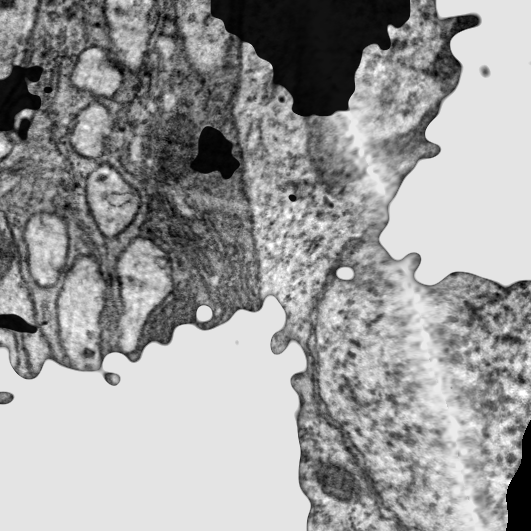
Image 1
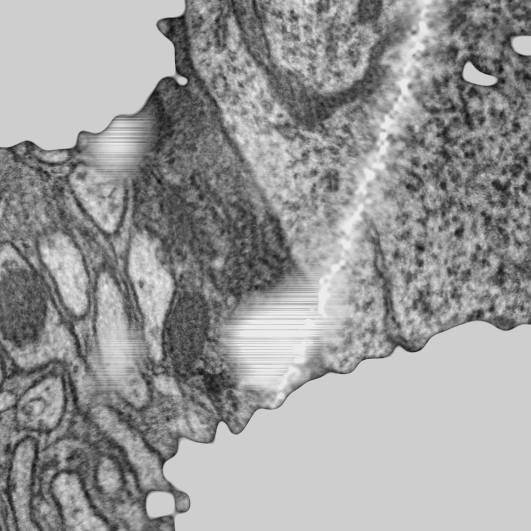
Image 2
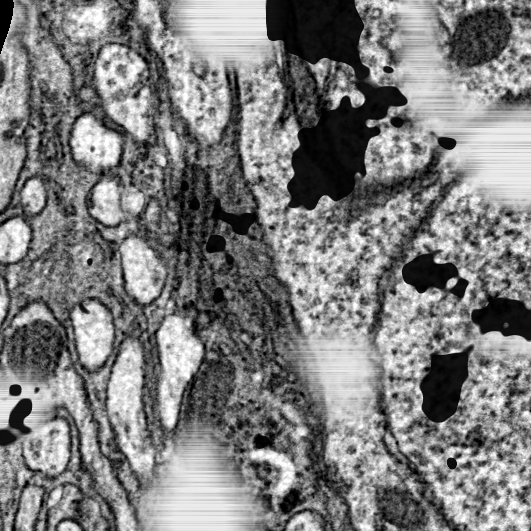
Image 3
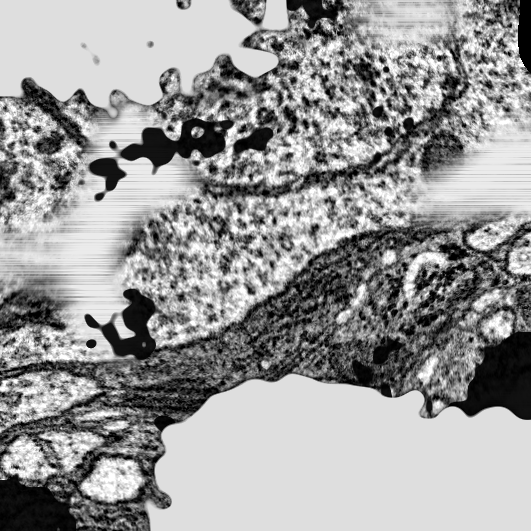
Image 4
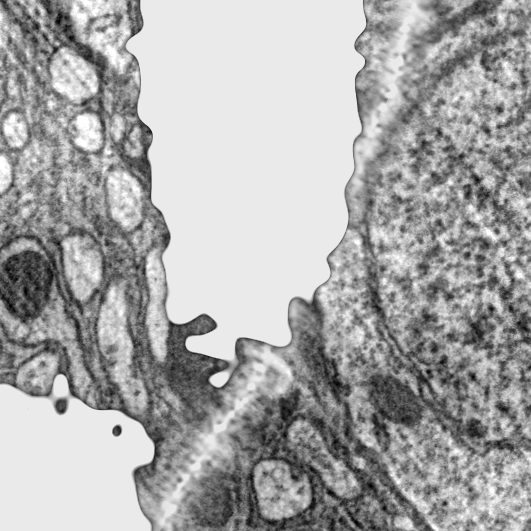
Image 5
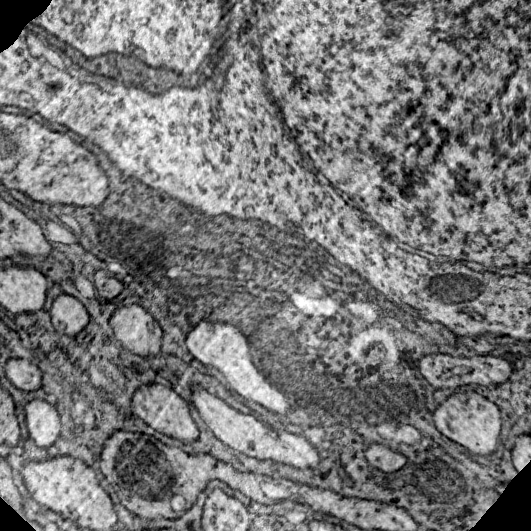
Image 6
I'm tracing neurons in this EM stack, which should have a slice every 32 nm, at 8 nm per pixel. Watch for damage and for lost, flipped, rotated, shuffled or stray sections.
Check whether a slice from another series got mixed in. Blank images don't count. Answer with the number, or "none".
none

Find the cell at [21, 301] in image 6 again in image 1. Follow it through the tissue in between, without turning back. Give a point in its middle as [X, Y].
[93, 71]

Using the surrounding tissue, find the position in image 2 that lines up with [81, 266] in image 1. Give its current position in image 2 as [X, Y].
[102, 280]

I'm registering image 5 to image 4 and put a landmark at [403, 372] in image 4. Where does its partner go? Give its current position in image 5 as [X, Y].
[176, 367]

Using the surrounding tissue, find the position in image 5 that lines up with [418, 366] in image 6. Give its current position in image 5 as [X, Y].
[290, 421]

